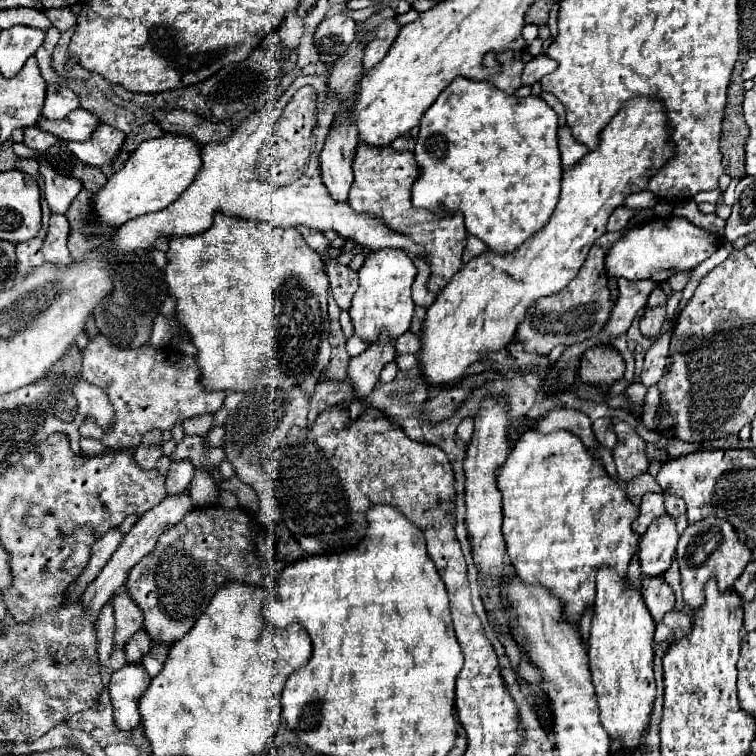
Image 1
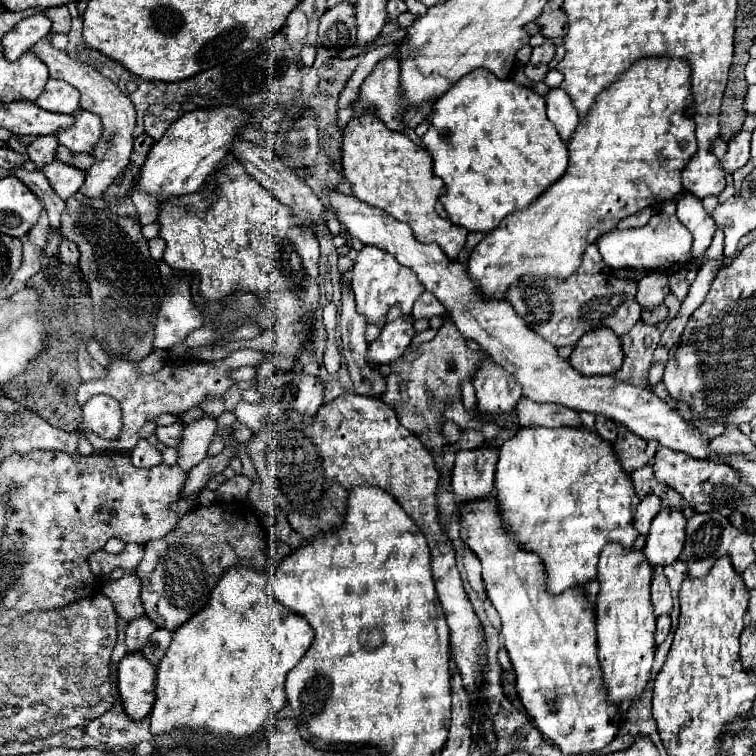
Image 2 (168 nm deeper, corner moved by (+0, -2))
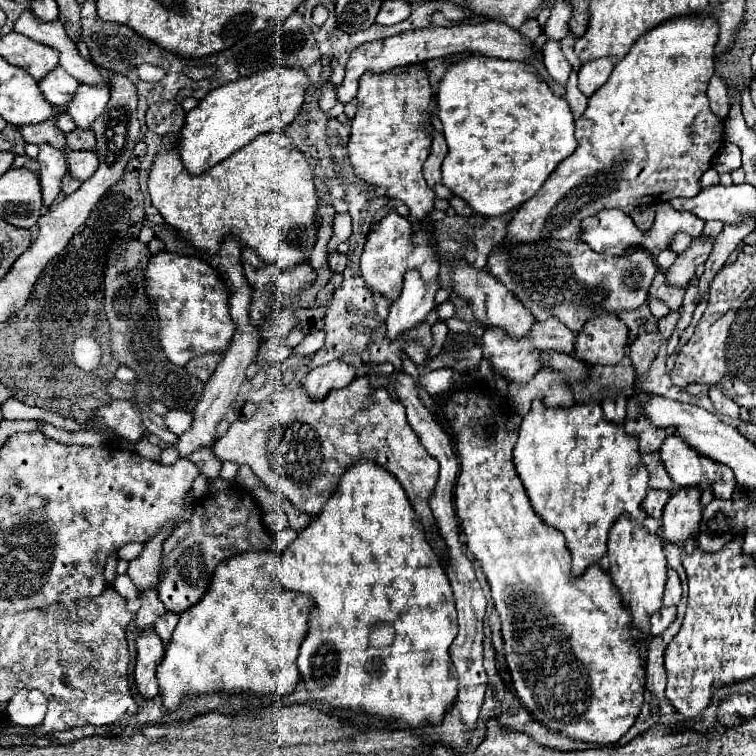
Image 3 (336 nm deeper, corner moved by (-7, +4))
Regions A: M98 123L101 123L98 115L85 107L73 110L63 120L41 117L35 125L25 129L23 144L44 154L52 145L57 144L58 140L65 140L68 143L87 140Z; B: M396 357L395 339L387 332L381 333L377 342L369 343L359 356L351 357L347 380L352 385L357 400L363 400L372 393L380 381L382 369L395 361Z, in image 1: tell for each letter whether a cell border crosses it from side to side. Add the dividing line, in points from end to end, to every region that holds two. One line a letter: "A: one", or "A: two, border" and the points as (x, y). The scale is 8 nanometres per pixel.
A: two, border (35, 125), (40, 129), (53, 133), (59, 139)
B: one

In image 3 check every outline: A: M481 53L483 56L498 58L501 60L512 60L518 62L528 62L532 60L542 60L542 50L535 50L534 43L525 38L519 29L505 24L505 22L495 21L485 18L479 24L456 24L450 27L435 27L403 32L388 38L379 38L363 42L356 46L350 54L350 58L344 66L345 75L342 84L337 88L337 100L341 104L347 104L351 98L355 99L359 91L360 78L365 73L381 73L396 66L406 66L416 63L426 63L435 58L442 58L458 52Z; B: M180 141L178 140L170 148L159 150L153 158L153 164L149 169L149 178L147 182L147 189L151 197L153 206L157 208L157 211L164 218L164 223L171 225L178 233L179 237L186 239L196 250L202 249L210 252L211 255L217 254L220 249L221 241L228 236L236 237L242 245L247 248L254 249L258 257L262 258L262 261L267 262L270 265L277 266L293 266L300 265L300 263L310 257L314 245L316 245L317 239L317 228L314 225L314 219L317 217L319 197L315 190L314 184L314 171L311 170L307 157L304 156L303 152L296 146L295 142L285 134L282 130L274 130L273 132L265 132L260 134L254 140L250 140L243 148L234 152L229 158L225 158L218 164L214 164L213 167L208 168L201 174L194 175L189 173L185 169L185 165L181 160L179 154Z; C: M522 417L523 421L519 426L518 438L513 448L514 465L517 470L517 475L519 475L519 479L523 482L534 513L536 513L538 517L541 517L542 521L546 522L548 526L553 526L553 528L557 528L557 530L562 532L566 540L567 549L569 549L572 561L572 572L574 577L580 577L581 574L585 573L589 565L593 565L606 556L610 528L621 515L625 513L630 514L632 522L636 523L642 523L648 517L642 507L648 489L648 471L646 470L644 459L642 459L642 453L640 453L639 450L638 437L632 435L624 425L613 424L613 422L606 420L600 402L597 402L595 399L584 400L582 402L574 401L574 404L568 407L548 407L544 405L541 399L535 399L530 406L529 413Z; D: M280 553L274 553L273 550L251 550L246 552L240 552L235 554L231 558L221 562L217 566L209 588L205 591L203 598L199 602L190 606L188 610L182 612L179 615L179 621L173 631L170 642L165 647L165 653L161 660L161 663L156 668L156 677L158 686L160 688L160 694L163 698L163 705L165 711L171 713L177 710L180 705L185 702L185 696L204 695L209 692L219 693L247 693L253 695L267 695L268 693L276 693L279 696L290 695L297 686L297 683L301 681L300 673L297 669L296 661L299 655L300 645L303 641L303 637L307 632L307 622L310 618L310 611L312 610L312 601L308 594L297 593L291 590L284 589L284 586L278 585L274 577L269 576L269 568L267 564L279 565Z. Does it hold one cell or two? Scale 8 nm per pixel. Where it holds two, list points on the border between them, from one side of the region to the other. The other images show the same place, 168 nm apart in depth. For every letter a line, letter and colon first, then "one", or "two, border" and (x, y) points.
A: one
B: one
C: one
D: one

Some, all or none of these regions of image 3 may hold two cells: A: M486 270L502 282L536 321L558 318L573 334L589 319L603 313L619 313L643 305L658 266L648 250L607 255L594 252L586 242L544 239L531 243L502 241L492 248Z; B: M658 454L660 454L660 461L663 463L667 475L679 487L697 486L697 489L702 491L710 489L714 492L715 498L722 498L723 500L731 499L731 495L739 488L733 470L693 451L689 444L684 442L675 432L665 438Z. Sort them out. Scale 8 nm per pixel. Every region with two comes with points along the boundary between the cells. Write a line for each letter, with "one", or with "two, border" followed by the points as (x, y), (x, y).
A: one
B: one

